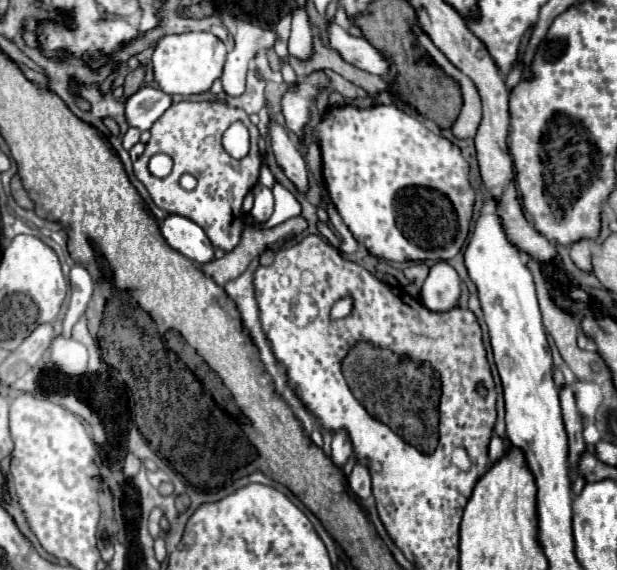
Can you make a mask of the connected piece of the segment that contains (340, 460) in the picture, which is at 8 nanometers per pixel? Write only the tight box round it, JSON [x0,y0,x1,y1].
[331,430,353,468]

